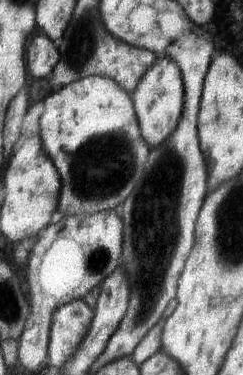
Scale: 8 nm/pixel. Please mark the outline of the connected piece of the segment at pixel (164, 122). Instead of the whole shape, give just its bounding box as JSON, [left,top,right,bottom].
[130,58,184,148]

